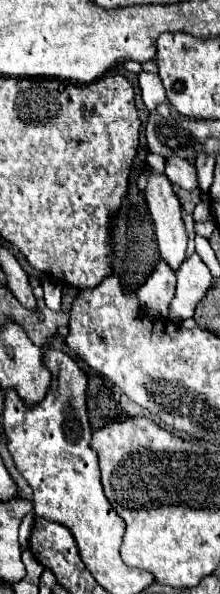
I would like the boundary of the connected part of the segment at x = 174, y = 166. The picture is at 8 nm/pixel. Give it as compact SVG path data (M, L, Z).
M169 156L165 160L165 174L179 188L185 188L185 190L195 190L197 188L195 168L189 160L183 160L179 156Z

